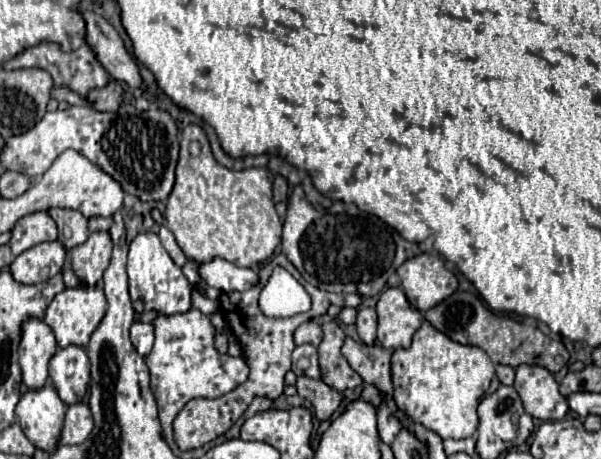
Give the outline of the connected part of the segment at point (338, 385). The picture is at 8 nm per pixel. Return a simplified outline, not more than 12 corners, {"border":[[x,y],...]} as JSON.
{"border":[[323,324],[319,364],[335,390],[363,380],[341,354],[345,332]]}

